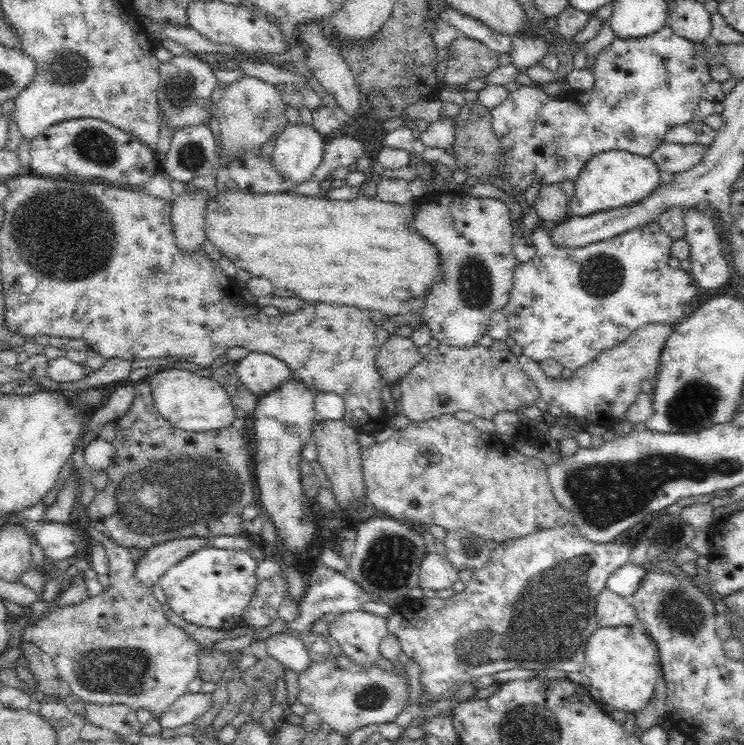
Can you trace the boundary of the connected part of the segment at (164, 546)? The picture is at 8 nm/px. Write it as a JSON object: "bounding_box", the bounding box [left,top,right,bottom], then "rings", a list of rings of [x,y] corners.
{"bounding_box":[135,537,205,587],"rings":[[[199,537],[178,538],[155,544],[145,549],[143,557],[135,563],[135,577],[144,587],[152,587],[159,578],[181,558],[205,547],[205,539]]]}

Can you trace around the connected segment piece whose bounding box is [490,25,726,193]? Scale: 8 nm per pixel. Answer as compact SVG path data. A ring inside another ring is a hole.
M666 25L660 28L660 30L657 30L654 34L649 34L644 38L628 38L628 40L625 40L625 38L616 37L609 46L606 46L606 48L593 58L593 69L590 71L595 77L595 83L590 89L590 92L584 92L584 94L580 96L580 102L576 102L576 100L560 100L557 98L555 99L556 104L544 104L545 92L538 86L528 87L526 85L519 85L517 90L510 91L508 98L503 100L499 105L496 105L496 108L492 109L490 112L492 115L493 133L500 139L500 145L502 145L502 152L500 152L500 171L503 172L503 178L505 178L503 182L505 182L505 185L519 193L526 191L534 178L541 178L541 186L556 183L560 184L566 179L575 182L580 171L584 168L584 165L599 152L628 151L632 154L650 157L652 151L656 150L665 140L665 134L672 127L689 122L702 122L702 120L704 120L706 116L710 116L710 114L721 114L726 95L724 91L722 91L722 83L718 80L714 80L710 75L710 65L702 59L703 54L701 53L704 50L705 44L688 40L674 33L670 25ZM628 130L633 132L632 138L626 136Z

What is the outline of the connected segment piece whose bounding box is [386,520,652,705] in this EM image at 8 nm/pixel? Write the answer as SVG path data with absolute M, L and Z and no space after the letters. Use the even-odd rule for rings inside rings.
M652 520L646 521L639 522L607 543L588 541L572 524L504 540L491 551L490 560L482 568L467 575L466 588L462 592L453 592L453 596L448 598L401 599L386 619L387 634L398 638L401 652L420 666L419 678L424 688L421 702L432 705L452 686L462 687L472 678L512 668L582 670L586 641L599 627L594 598L606 587L607 576L629 563L631 550L620 544L634 547L648 539L644 530Z

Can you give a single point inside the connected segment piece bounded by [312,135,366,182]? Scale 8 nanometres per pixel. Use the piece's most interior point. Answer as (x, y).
(339, 151)

